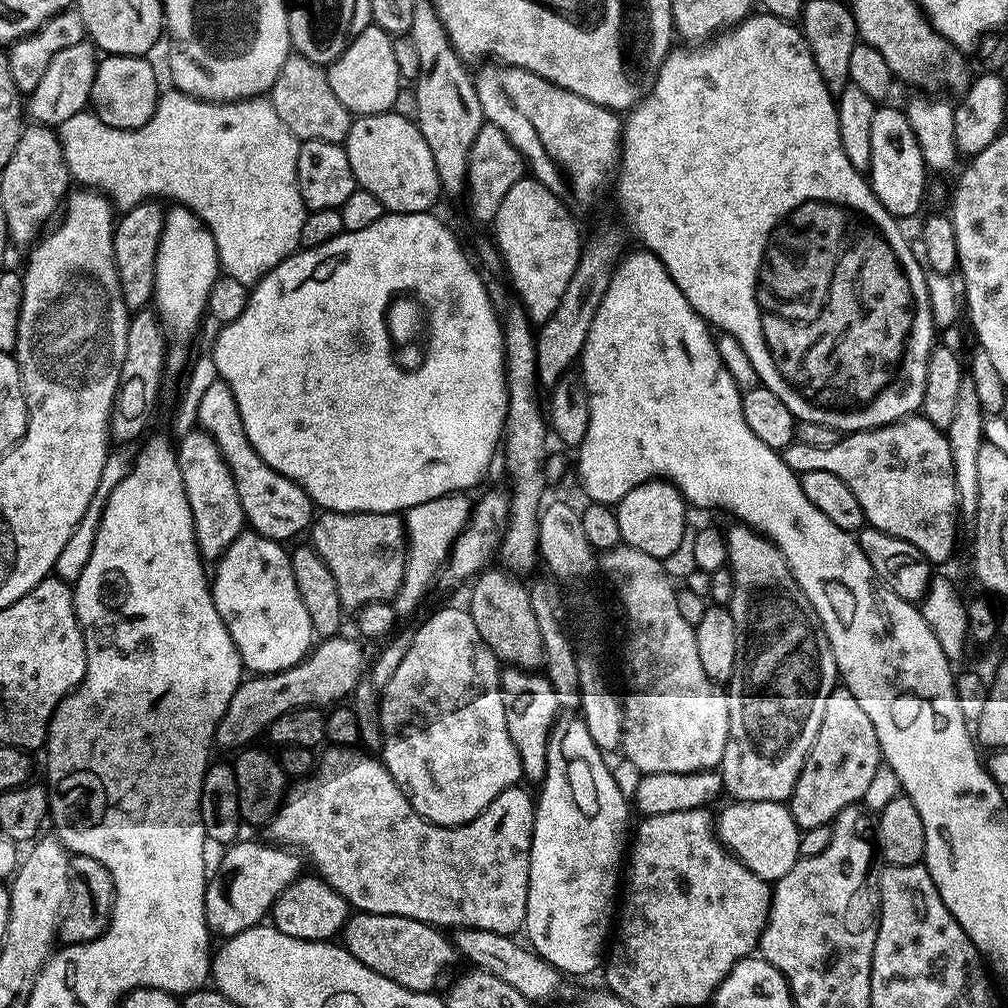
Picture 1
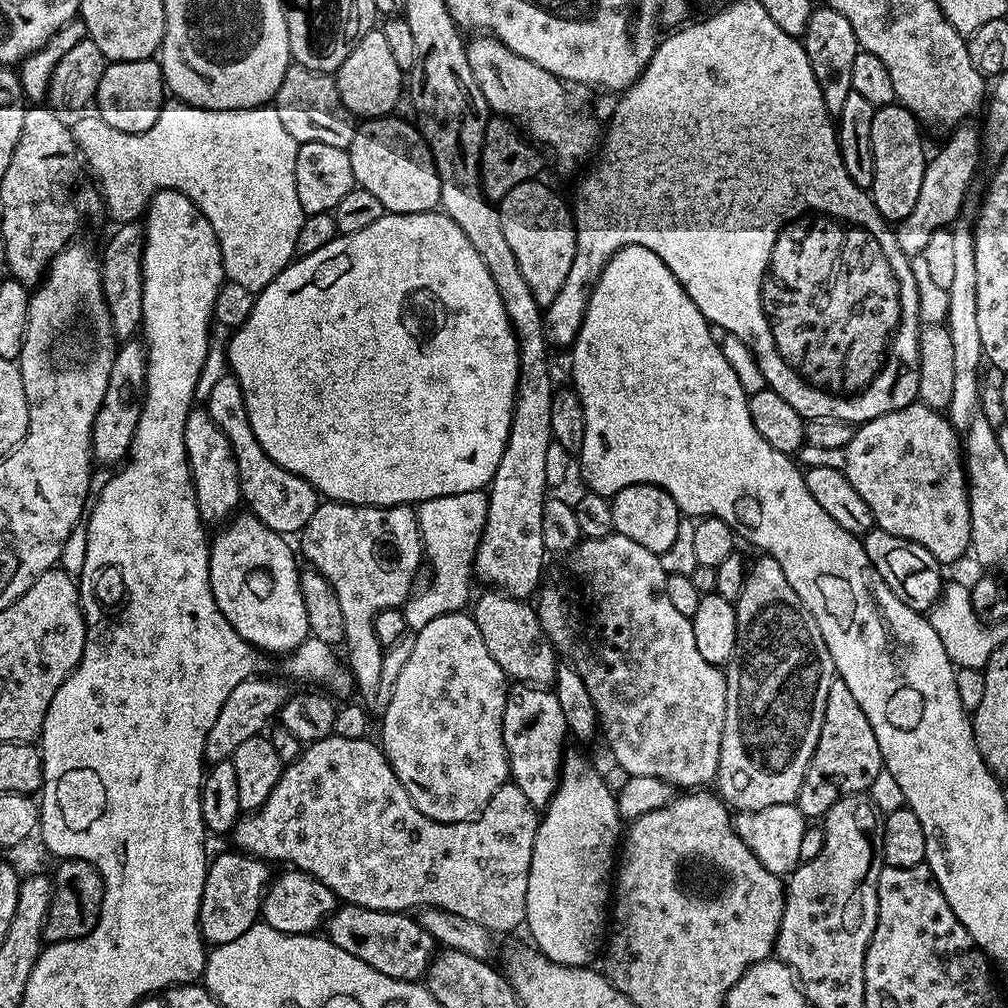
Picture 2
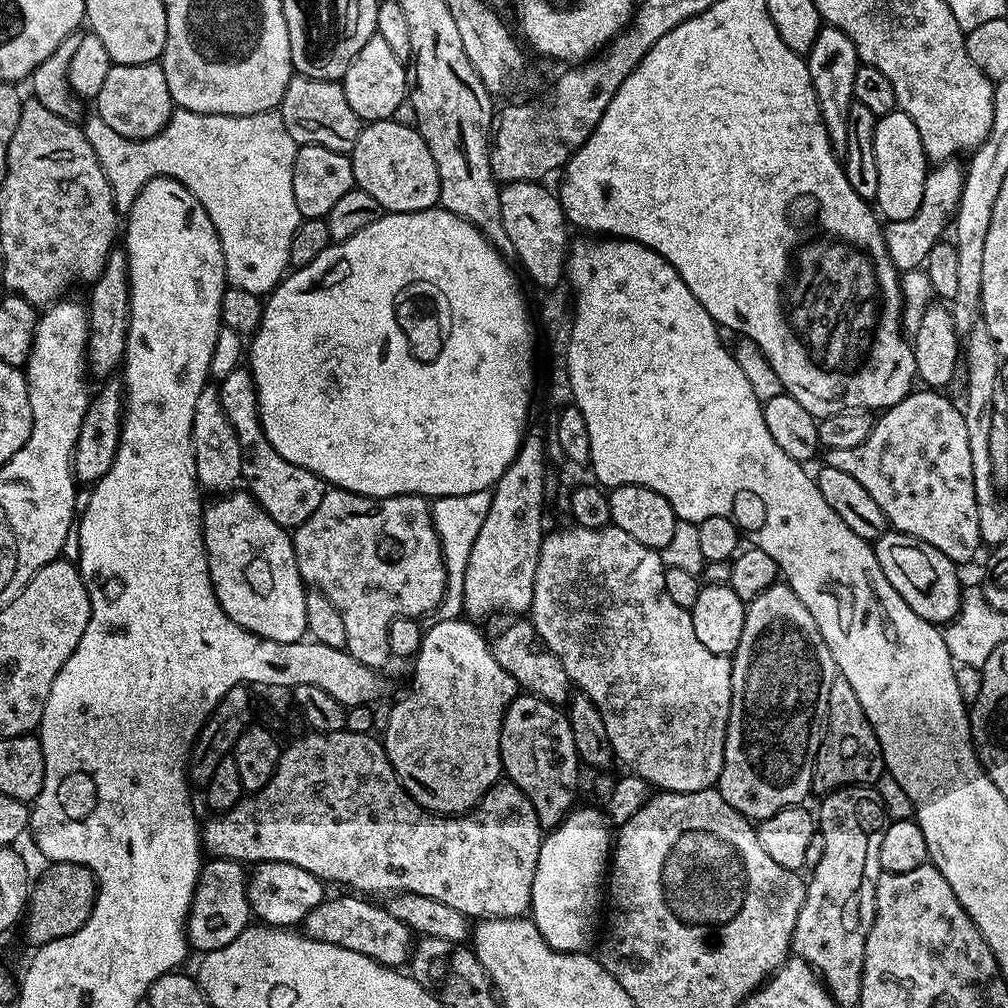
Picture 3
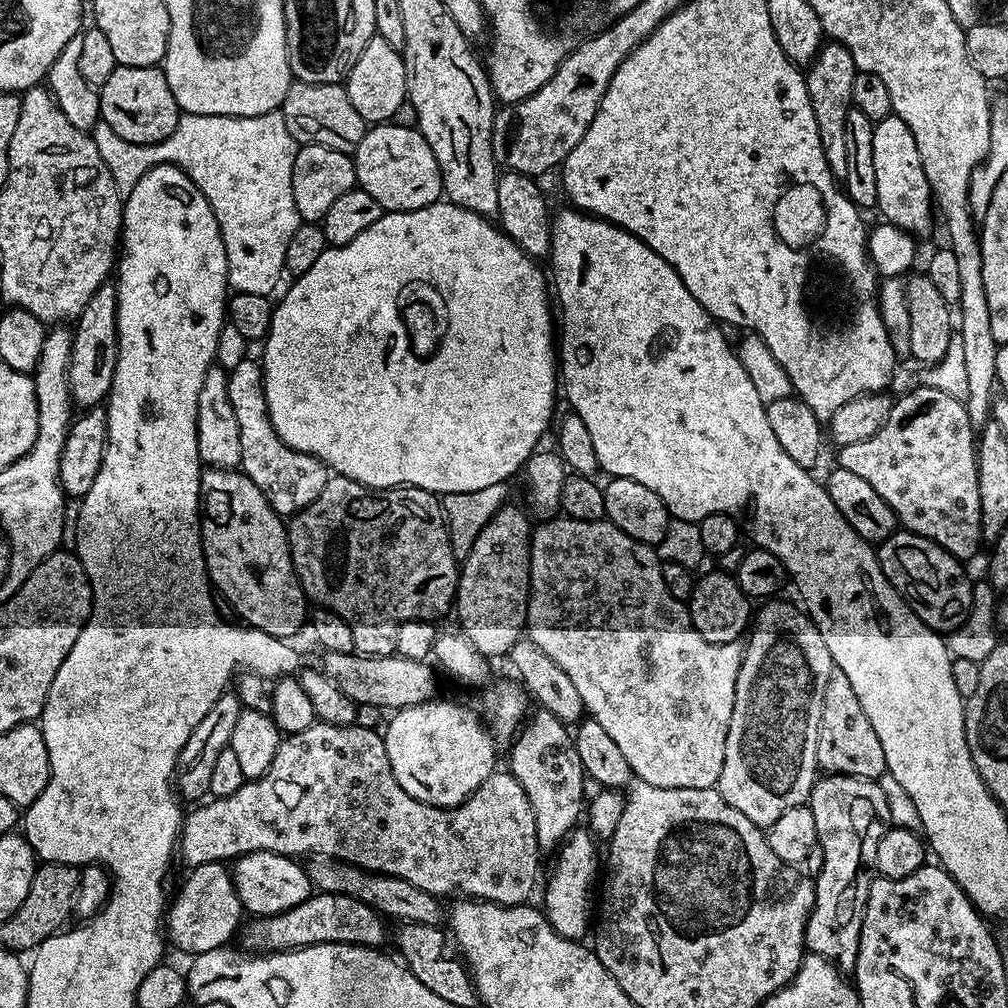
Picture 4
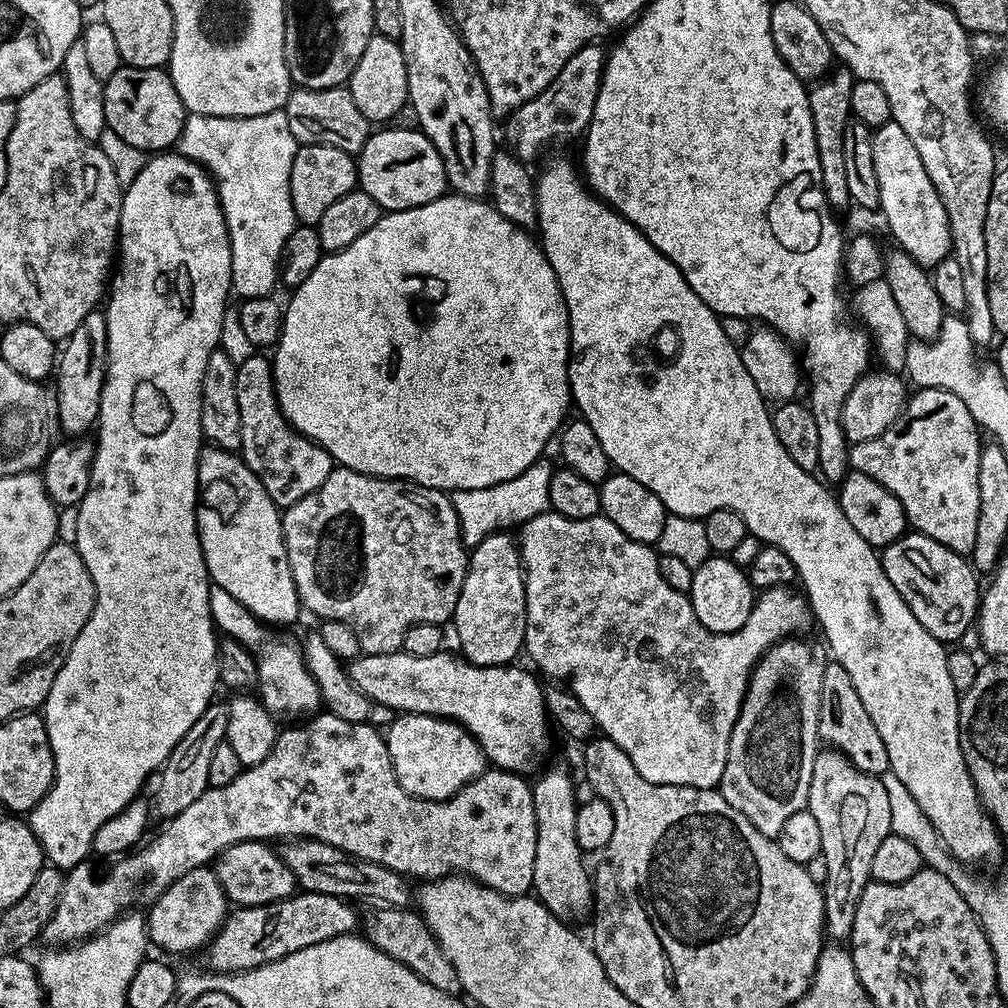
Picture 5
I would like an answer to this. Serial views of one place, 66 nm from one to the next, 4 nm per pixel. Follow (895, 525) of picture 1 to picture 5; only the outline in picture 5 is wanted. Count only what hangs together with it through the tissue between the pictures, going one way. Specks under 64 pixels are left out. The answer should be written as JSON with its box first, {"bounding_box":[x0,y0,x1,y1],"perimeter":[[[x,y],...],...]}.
{"bounding_box":[848,388,982,554],"perimeter":[[[921,388],[913,391],[909,395],[904,408],[900,411],[897,420],[885,430],[878,438],[870,438],[866,442],[858,442],[851,445],[848,450],[848,462],[851,471],[861,472],[870,478],[874,478],[874,482],[878,482],[890,494],[894,494],[894,498],[898,498],[898,502],[902,502],[902,510],[906,514],[909,525],[915,531],[920,532],[923,536],[934,538],[934,542],[942,542],[942,546],[946,546],[950,550],[961,554],[971,554],[974,550],[974,538],[977,537],[977,521],[979,510],[979,490],[978,490],[978,466],[979,456],[982,447],[982,432],[975,422],[975,418],[971,416],[970,410],[966,408],[966,402],[962,402],[961,398],[956,397],[952,393],[948,393],[944,389]]]}

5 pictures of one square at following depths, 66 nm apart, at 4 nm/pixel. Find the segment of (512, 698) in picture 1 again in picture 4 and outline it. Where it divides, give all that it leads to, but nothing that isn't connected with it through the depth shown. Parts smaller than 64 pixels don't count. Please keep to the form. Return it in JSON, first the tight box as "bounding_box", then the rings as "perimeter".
{"bounding_box":[507,707,586,853],"perimeter":[[[537,707],[524,720],[522,727],[511,741],[512,749],[508,752],[507,771],[526,790],[526,798],[530,798],[530,810],[534,810],[534,832],[538,834],[538,846],[541,853],[555,853],[560,845],[577,831],[579,822],[586,812],[586,801],[583,796],[583,780],[585,777],[582,758],[578,758],[578,750],[569,725],[558,722],[558,718],[542,707]]]}

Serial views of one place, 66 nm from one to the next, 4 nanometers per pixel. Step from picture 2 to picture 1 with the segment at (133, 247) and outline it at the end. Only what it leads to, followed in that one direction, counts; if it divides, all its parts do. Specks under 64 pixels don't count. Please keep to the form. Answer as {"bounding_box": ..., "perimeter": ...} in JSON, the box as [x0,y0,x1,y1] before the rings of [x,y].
{"bounding_box":[112,200,165,310],"perimeter":[[[147,200],[138,206],[131,208],[129,212],[119,213],[116,220],[116,228],[112,232],[114,242],[114,266],[118,270],[118,282],[122,286],[122,298],[129,310],[147,308],[153,303],[154,278],[156,277],[156,255],[158,254],[158,242],[160,231],[164,225],[165,205],[156,200]]]}

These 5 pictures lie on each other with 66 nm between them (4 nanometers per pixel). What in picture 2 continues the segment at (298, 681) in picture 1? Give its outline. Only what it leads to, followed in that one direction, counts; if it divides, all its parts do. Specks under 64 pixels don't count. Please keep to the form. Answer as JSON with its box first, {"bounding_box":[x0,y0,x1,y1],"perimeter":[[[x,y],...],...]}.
{"bounding_box":[204,678,290,765],"perimeter":[[[253,678],[238,682],[230,693],[230,698],[218,710],[218,719],[214,726],[210,726],[210,734],[206,734],[204,758],[209,765],[217,764],[223,760],[231,760],[238,745],[246,742],[246,738],[261,735],[280,715],[281,706],[286,703],[290,695],[289,685],[283,679],[264,680],[268,678]]]}

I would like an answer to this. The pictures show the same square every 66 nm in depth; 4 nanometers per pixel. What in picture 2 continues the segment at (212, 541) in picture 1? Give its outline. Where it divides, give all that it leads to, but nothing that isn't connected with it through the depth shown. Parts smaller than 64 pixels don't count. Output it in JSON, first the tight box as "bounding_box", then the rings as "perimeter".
{"bounding_box":[186,407,241,526],"perimeter":[[[193,407],[186,418],[186,458],[190,466],[190,474],[194,482],[194,494],[198,502],[200,519],[205,525],[220,526],[225,523],[241,507],[240,479],[238,478],[238,462],[234,458],[234,450],[222,434],[222,430],[210,418],[207,407]]]}

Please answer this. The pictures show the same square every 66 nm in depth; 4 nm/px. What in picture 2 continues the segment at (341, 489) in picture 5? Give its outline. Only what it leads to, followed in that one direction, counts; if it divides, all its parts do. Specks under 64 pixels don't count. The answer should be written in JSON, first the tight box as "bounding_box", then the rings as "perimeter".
{"bounding_box":[298,499,426,702],"perimeter":[[[325,499],[314,510],[310,522],[306,522],[306,526],[298,533],[298,540],[299,555],[303,559],[305,556],[311,568],[318,570],[318,574],[322,574],[322,578],[326,578],[330,586],[334,586],[334,594],[338,594],[342,615],[346,618],[346,664],[351,671],[358,696],[360,692],[359,699],[371,702],[378,694],[379,674],[382,673],[382,662],[386,655],[386,650],[378,642],[378,634],[374,634],[376,616],[382,610],[400,608],[408,601],[417,583],[416,575],[420,572],[420,564],[422,568],[426,560],[416,508],[406,504],[376,508],[373,504],[343,504],[340,500]]]}

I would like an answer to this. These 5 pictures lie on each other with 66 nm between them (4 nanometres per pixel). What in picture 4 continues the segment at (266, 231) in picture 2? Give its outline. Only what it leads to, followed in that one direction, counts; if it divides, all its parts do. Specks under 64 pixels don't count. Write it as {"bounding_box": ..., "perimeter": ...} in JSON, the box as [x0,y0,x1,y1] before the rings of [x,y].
{"bounding_box":[90,111,302,295],"perimeter":[[[283,111],[261,116],[184,114],[174,134],[157,144],[126,142],[102,122],[90,135],[122,194],[134,190],[142,174],[159,164],[174,164],[183,170],[194,186],[206,194],[206,202],[210,202],[218,218],[226,246],[229,289],[233,293],[273,295],[280,276],[285,275],[286,246],[302,222],[298,206],[294,206],[292,185],[298,145],[290,130],[286,130]]]}

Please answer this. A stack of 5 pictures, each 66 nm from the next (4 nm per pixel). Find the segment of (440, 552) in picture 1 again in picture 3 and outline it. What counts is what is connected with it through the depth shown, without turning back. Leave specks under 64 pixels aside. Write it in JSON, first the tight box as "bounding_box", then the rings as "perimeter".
{"bounding_box":[431,491,492,620],"perimeter":[[[491,491],[474,494],[454,494],[437,496],[431,501],[432,528],[440,540],[440,549],[444,555],[444,565],[448,575],[448,585],[444,588],[444,597],[437,602],[434,613],[436,620],[454,620],[464,616],[464,575],[470,562],[470,549],[478,539],[478,530],[486,522],[486,514],[492,501]]]}

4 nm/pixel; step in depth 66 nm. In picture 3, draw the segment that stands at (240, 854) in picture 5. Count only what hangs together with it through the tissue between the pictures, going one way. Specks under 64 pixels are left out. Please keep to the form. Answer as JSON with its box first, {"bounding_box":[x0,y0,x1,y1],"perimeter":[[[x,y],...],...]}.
{"bounding_box":[247,860,326,929],"perimeter":[[[267,860],[255,865],[247,873],[248,907],[257,921],[273,928],[291,929],[303,923],[306,914],[314,910],[326,898],[325,881],[319,880],[310,870],[302,870],[302,866],[294,866],[290,862],[274,862]]]}

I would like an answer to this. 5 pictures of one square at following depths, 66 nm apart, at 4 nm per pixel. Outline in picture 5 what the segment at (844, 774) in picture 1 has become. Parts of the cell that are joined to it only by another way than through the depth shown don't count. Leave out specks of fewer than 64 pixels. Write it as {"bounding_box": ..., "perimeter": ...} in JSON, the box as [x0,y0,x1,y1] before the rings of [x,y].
{"bounding_box":[820,662,889,778],"perimeter":[[[835,662],[825,663],[822,674],[822,698],[820,699],[820,735],[825,745],[843,754],[858,770],[868,776],[877,778],[889,771],[886,742],[882,742],[882,734],[878,734],[878,726],[866,714],[866,706],[862,706],[862,698],[858,698],[858,690],[854,690],[854,681],[846,674],[846,666]]]}

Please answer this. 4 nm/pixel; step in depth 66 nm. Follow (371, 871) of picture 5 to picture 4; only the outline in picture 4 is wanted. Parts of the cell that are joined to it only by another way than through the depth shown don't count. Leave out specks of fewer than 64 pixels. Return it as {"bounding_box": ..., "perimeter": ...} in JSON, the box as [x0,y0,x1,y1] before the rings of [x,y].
{"bounding_box":[306,856,445,925],"perimeter":[[[324,856],[309,859],[306,867],[313,889],[358,898],[358,902],[366,902],[366,906],[370,906],[389,921],[439,925],[445,919],[445,905],[440,905],[443,903],[437,897],[414,886],[414,882],[406,878],[394,878],[383,876],[380,872],[368,872],[365,868],[356,867],[355,864],[344,864],[340,860],[327,860]]]}

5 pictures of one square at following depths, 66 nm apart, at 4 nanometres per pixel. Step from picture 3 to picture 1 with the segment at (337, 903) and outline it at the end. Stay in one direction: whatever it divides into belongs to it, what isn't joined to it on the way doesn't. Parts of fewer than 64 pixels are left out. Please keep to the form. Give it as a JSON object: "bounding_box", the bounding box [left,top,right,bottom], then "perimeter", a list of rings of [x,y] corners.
{"bounding_box":[342,912,458,992],"perimeter":[[[356,912],[349,915],[342,933],[343,947],[370,970],[415,992],[432,992],[444,971],[458,960],[455,944],[441,929],[405,916]]]}

